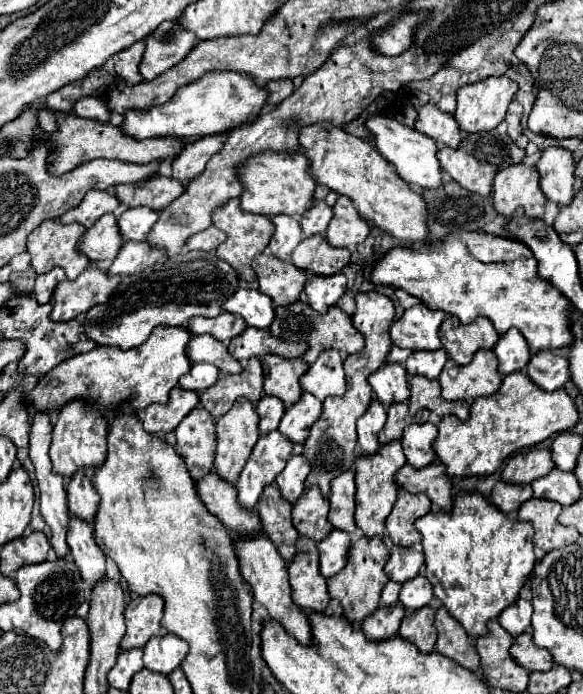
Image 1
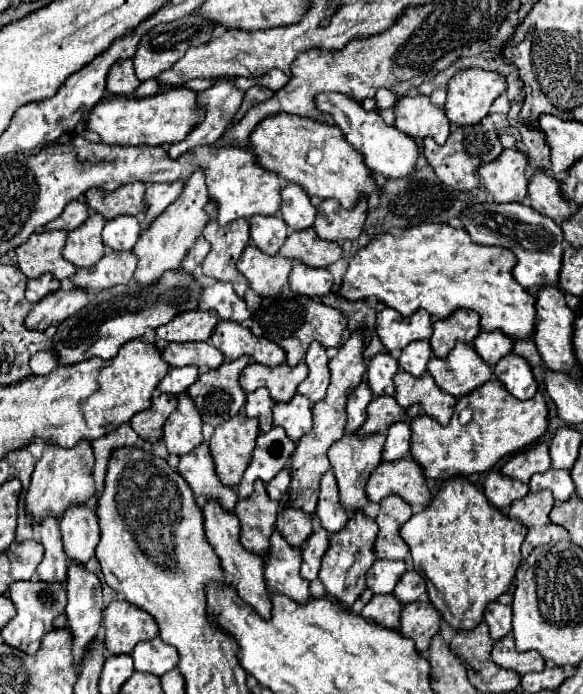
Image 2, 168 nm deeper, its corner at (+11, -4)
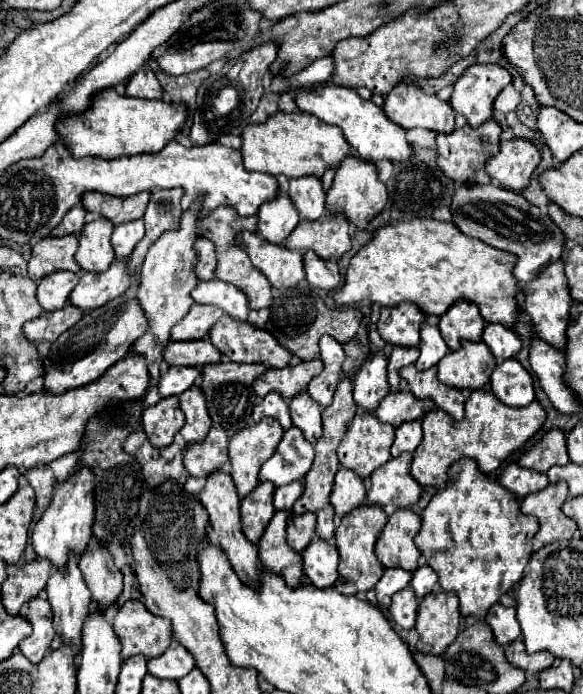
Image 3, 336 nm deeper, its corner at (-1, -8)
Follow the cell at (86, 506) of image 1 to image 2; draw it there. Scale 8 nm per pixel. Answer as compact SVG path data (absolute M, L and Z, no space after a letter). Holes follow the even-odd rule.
M76 505L60 519L60 531L68 559L86 565L94 557L94 549L100 541L96 515L86 505Z

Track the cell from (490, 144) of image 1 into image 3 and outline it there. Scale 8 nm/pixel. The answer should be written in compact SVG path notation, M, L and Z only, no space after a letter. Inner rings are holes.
M486 121L478 129L472 129L470 125L464 125L462 129L456 129L454 133L438 133L436 145L438 145L438 165L450 179L462 183L462 185L486 185L490 183L490 177L484 171L484 165L490 157L494 157L500 151L502 141L502 127L496 121Z

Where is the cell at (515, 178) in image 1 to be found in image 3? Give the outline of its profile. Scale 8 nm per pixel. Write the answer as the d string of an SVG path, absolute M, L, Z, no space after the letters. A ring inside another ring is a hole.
M526 139L500 143L500 153L486 165L486 173L510 191L522 191L530 185L530 177L540 163L540 151Z

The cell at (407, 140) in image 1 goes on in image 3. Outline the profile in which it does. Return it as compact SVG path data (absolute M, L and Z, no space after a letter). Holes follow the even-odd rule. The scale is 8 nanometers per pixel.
M320 85L320 87L312 87L312 89L300 89L296 93L294 101L302 111L316 115L318 119L322 119L330 125L340 127L346 141L352 145L352 149L364 161L378 163L378 161L386 159L390 163L400 163L400 161L414 157L414 149L406 141L406 131L402 127L398 127L396 123L392 123L386 117L386 113L380 107L376 107L372 101L360 99L354 89L338 87L338 85Z

